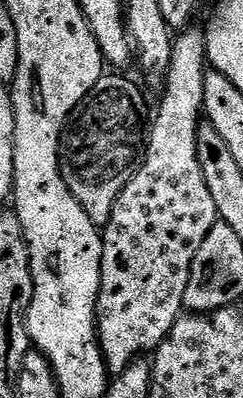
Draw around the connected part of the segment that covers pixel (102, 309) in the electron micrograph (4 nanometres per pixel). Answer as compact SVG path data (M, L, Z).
M192 24L185 30L180 30L174 35L171 44L171 59L165 71L167 83L163 86L164 98L159 102L159 111L154 111L153 117L149 122L149 133L145 153L136 169L135 175L125 184L121 196L117 196L117 204L113 204L113 212L109 216L106 226L102 227L103 235L103 255L101 256L101 284L99 285L99 295L95 305L95 329L99 335L99 347L103 353L103 359L107 365L108 371L117 376L122 370L127 370L135 362L135 359L146 355L148 352L154 352L157 347L169 336L173 324L184 313L185 307L183 297L185 288L189 284L189 272L193 268L193 260L197 256L197 248L205 244L205 236L220 221L217 212L217 204L213 204L213 195L209 193L209 184L205 184L205 172L201 172L201 160L197 160L197 132L201 125L201 115L203 114L203 97L205 96L205 84L203 75L207 72L207 32L202 25Z

